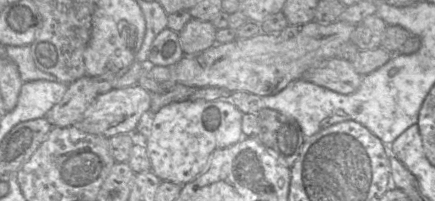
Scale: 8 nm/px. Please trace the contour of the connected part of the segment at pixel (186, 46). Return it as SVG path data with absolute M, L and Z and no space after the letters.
M191 19L179 32L184 55L199 54L216 44L217 29L210 21Z

